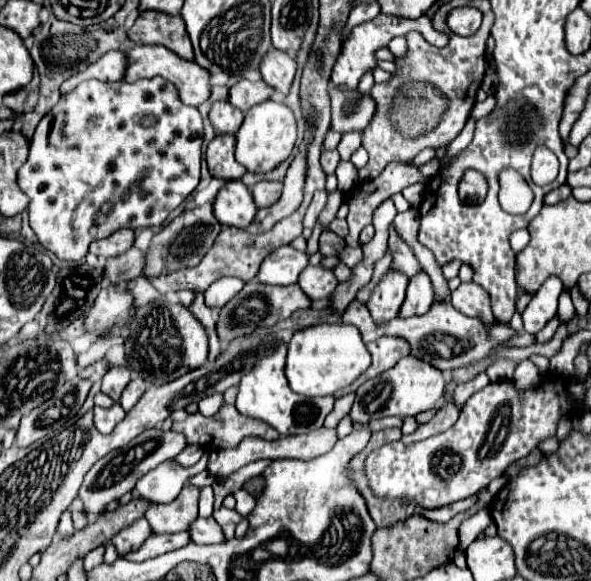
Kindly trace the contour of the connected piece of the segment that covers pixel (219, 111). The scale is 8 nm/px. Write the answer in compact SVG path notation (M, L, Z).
M223 100L211 106L209 120L217 134L235 134L243 124L243 112L231 106L227 100Z

